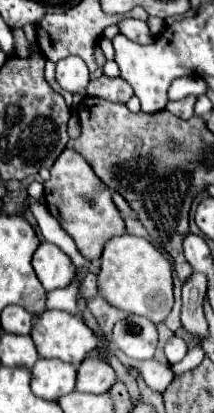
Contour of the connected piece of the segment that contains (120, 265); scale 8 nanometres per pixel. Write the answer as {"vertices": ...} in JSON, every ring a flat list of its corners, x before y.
{"vertices":[[134,235,112,237,102,251,100,257,100,273,98,273,98,291,108,305,136,313,152,323,162,323,172,309,172,264,161,249,150,241]]}

